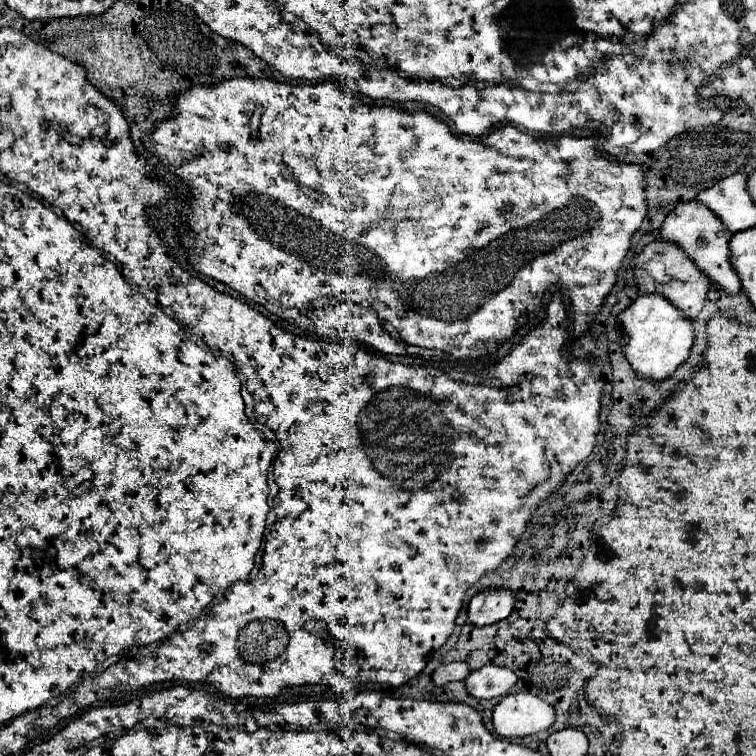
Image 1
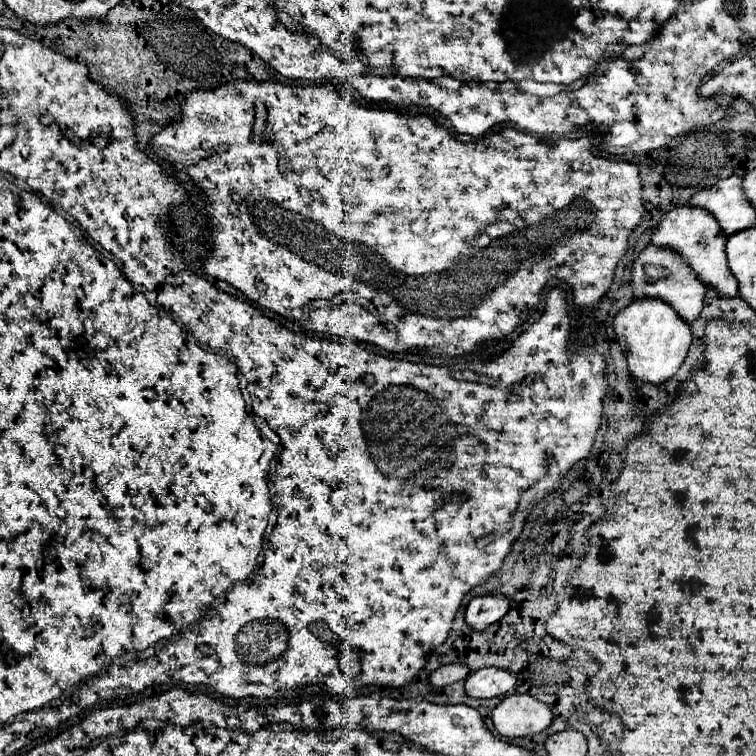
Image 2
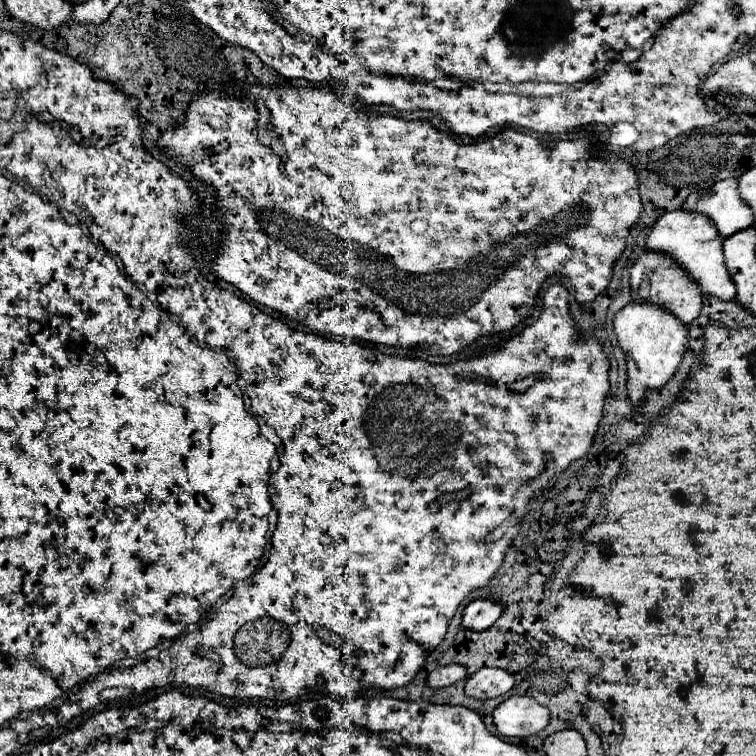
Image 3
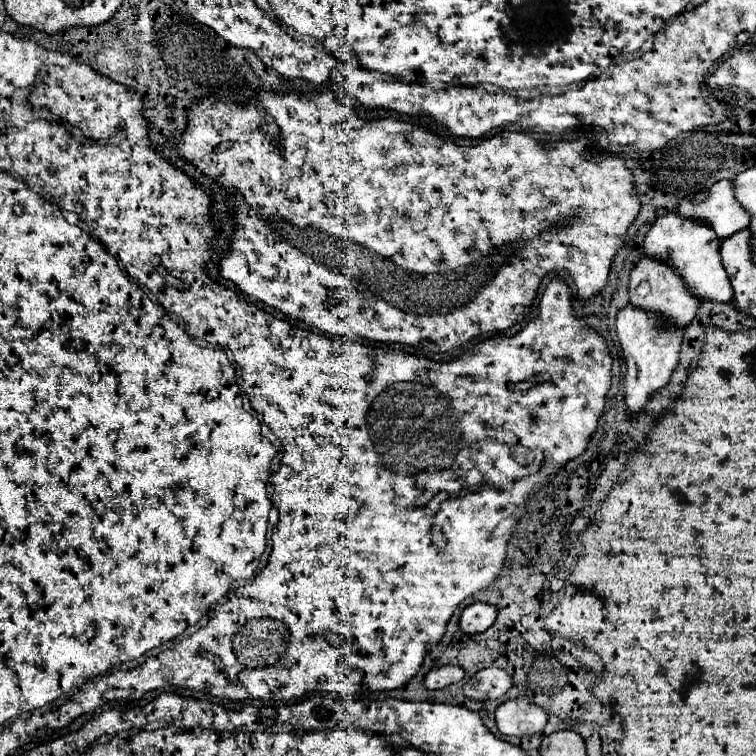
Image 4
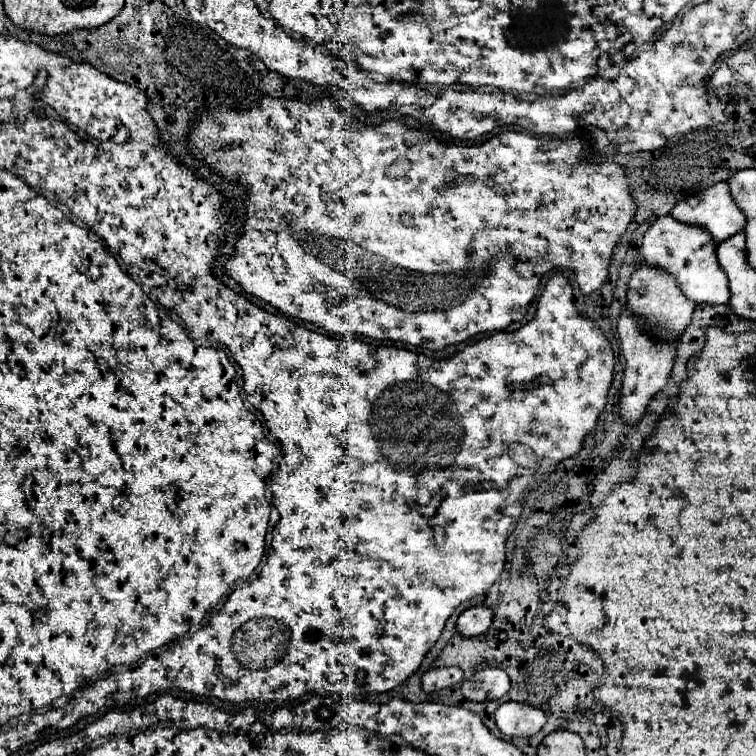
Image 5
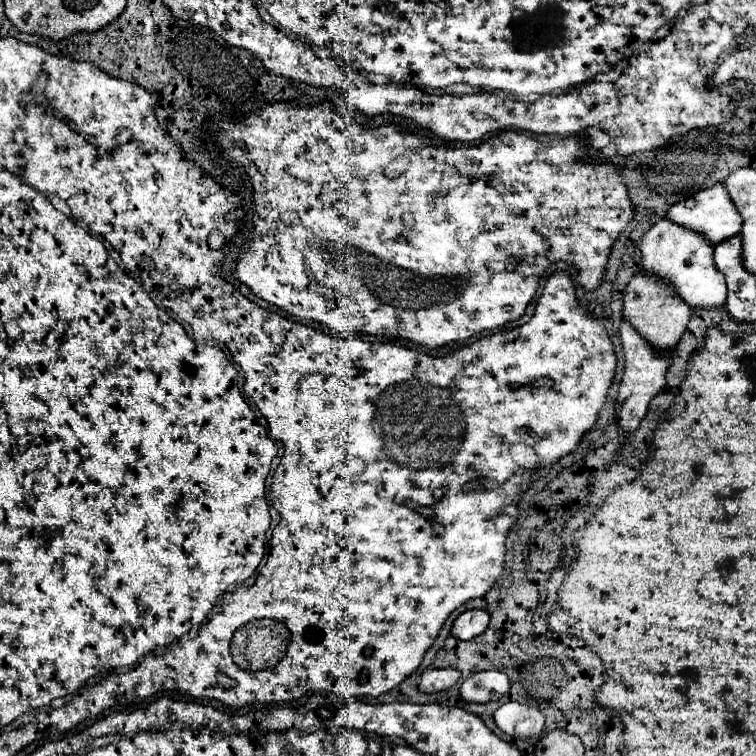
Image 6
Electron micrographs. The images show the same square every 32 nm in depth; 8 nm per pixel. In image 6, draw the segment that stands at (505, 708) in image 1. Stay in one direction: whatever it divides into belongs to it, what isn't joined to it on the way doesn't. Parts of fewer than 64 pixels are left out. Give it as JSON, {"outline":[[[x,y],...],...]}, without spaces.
{"outline":[[[506,702],[494,712],[494,720],[498,728],[512,736],[512,738],[532,738],[544,730],[544,714],[538,708],[520,704],[520,702]]]}

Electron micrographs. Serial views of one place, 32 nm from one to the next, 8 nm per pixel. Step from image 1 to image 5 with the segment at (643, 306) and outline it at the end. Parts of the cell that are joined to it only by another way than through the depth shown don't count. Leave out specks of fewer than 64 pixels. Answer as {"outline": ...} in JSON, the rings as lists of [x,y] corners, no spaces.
{"outline":[[[622,310],[620,320],[618,320],[618,338],[620,338],[622,354],[626,360],[624,384],[620,388],[620,416],[622,416],[624,424],[636,426],[642,420],[652,396],[658,390],[662,390],[668,382],[668,374],[670,374],[670,370],[674,366],[674,358],[676,358],[676,342],[662,344],[662,342],[652,340],[650,336],[646,336],[642,332],[638,320],[632,314],[628,314],[626,310]]]}

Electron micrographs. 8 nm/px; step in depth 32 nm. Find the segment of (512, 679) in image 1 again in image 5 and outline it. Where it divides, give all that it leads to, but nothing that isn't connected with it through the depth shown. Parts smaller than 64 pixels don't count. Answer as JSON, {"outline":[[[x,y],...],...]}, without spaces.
{"outline":[[[486,668],[476,672],[472,678],[462,682],[464,700],[488,702],[498,700],[510,690],[510,678],[500,668]]]}

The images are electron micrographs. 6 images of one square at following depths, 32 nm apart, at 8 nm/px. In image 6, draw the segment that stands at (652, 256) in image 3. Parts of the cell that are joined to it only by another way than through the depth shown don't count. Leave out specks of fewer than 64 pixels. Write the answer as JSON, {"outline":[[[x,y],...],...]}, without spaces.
{"outline":[[[644,272],[636,274],[624,290],[624,316],[628,316],[628,320],[632,320],[632,328],[636,328],[644,340],[656,344],[656,348],[672,348],[674,352],[680,336],[686,332],[690,314],[692,308],[678,298],[670,284],[664,284]]]}

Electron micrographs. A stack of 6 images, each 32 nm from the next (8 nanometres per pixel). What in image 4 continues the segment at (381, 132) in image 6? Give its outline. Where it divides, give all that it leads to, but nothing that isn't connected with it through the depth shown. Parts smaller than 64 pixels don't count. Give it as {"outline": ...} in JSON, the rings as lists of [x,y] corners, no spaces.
{"outline":[[[260,92],[258,102],[250,102],[246,106],[214,102],[208,98],[192,106],[192,112],[188,114],[188,128],[176,140],[176,144],[180,152],[190,152],[190,156],[184,154],[184,158],[194,162],[198,170],[216,178],[224,188],[236,190],[236,194],[230,198],[230,204],[234,206],[234,222],[238,226],[230,244],[230,252],[220,262],[220,274],[232,280],[242,292],[254,296],[270,308],[276,308],[290,318],[304,320],[307,326],[318,329],[322,334],[336,334],[351,340],[363,338],[410,346],[430,340],[438,344],[442,352],[450,352],[482,332],[508,330],[512,324],[520,322],[536,298],[542,278],[550,272],[568,272],[578,286],[578,296],[590,298],[608,282],[612,258],[622,246],[622,238],[640,210],[640,202],[632,186],[632,174],[626,164],[618,158],[604,158],[598,162],[590,160],[584,138],[538,140],[526,132],[506,130],[480,144],[458,146],[454,140],[440,138],[426,128],[418,128],[394,118],[364,122],[350,108],[340,106],[332,92],[310,96],[276,96],[272,92]]]}

